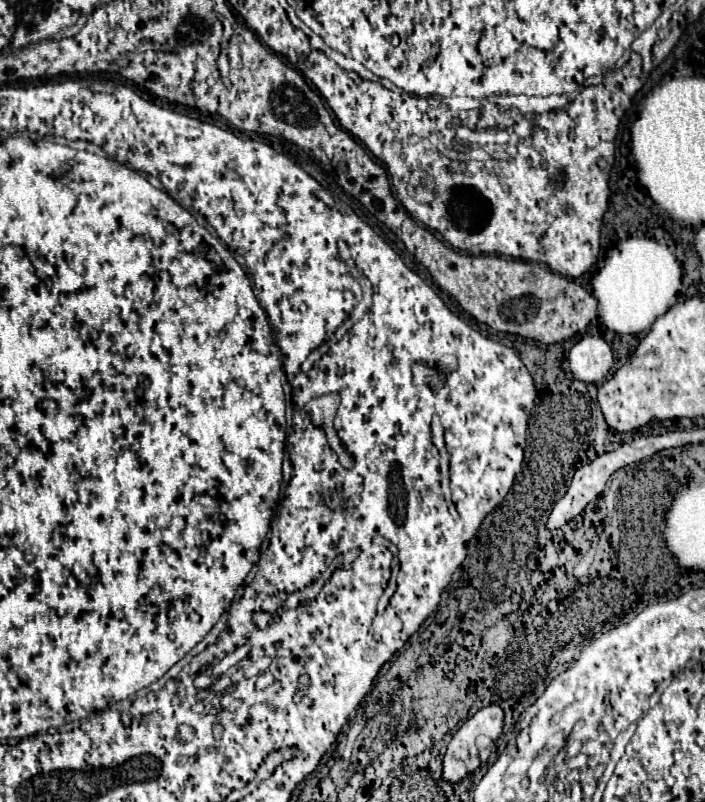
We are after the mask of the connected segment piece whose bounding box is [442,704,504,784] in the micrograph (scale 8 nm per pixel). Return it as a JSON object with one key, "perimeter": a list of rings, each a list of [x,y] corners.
{"perimeter":[[[490,704],[486,708],[480,708],[458,732],[456,736],[452,736],[446,756],[444,756],[444,768],[442,768],[442,778],[446,782],[458,782],[464,776],[468,776],[472,770],[476,770],[482,760],[486,762],[488,756],[494,752],[496,748],[496,740],[500,738],[504,728],[504,710],[498,704]]]}

